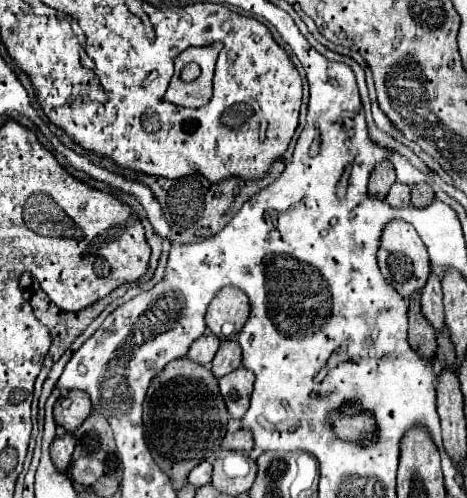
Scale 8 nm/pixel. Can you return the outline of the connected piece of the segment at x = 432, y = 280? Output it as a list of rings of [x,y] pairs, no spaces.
[[[431,272],[427,278],[425,290],[421,292],[421,304],[425,318],[435,326],[435,330],[441,330],[441,326],[445,326],[441,302],[441,278],[435,272]]]

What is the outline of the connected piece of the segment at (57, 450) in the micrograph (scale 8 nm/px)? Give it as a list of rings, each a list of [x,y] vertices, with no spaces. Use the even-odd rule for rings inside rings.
[[[65,432],[65,434],[59,434],[53,444],[51,444],[51,460],[53,464],[59,468],[59,470],[69,470],[69,464],[71,464],[71,454],[73,454],[73,448],[75,448],[75,436],[71,432]]]

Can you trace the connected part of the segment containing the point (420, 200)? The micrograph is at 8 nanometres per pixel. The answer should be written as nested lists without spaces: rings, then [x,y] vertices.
[[[419,182],[411,186],[411,204],[415,206],[429,206],[429,202],[433,202],[433,188],[427,182]]]

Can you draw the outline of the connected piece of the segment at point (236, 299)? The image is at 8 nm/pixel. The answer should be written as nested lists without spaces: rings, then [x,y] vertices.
[[[225,286],[211,300],[207,314],[205,314],[205,322],[213,334],[221,336],[221,326],[225,322],[233,322],[237,330],[241,330],[249,314],[251,314],[251,304],[249,304],[247,294],[243,294],[239,288]]]

